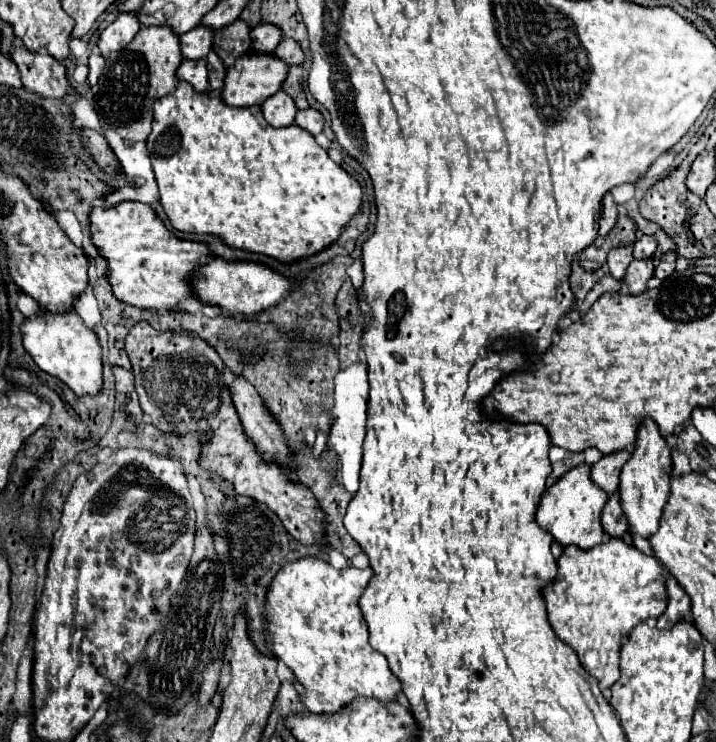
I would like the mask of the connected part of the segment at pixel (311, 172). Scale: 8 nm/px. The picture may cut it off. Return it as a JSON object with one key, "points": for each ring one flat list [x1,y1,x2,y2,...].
{"points":[[179,83,171,95,155,101,147,153,159,185,161,205,173,229,217,235,231,249,245,249,269,255,281,263,295,263,335,243,349,221,361,213,361,185,329,159,311,133,297,125,275,129,267,125,257,105,229,107,219,97,209,99,205,93,195,93,187,83]]}

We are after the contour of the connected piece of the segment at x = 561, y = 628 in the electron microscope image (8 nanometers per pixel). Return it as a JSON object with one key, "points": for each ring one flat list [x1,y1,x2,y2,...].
{"points":[[607,539,605,543,593,547,593,549,579,549,577,545,567,545,563,549,561,559,557,561,557,581,553,581,545,589,545,603,547,603,547,617,555,631,555,635,571,645,583,665,583,669,593,675,599,681,601,689,611,687,619,679,619,649,623,635,629,635,629,631,647,621,657,619,663,615,667,607,667,589,665,589,665,575,663,567,657,563,653,555,641,553,631,543,625,543,623,539]]}

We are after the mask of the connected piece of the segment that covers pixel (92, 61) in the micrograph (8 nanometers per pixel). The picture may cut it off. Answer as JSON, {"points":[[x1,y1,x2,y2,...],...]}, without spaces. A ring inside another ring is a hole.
{"points":[[93,49,91,57,89,57,89,79,87,79,87,83,89,83,91,87,97,83,97,79,99,79,99,75,101,75,103,65,105,65,105,59,101,57,101,53,99,53,97,49]]}

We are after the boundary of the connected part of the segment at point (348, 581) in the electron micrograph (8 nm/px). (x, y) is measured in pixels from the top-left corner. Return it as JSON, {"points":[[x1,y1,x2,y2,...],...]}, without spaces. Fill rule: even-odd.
{"points":[[301,557,297,561,291,561,287,565,283,565,283,569,279,569,279,573,275,573,275,577,271,579,269,587,267,587,267,593,265,593,265,621,267,625,263,627,263,633,265,633,265,643,267,647,271,649,273,655,277,655,277,659,281,659,291,671,293,675,297,677,297,681,305,687,305,693,301,693,301,703,307,707,307,711,311,713,335,713,339,711,343,705,347,705,349,701,353,701,355,697,373,697,373,699,379,699,379,701,393,701,395,699,395,693,401,691,401,685,397,681,397,677,391,673,389,665,387,665,387,659,383,653,379,651,373,651,373,647,369,645,367,637,367,623,363,621,363,615,359,613,359,597,363,593,363,589,367,587,369,579,373,577,373,571,371,569,355,569,355,567,345,567,345,569,335,569,331,567,329,563,325,563,323,559,319,557]]}

